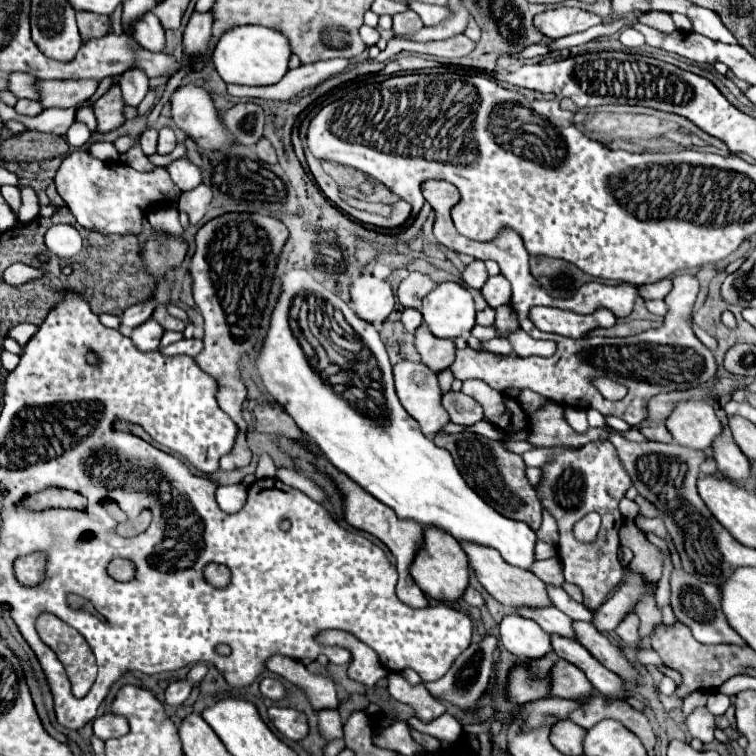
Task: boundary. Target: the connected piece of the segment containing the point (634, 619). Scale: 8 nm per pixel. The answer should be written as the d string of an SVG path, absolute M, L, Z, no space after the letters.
M630 613L630 615L622 621L622 625L616 629L616 633L618 633L618 637L620 637L626 645L640 649L642 637L640 637L640 633L638 633L638 627L640 627L638 615L636 615L636 613Z

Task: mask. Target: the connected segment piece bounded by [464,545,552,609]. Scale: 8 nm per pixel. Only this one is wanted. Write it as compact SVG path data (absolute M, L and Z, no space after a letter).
M464 545L464 551L468 553L470 565L476 571L478 581L484 585L484 589L498 599L502 605L518 609L518 607L530 607L530 609L540 609L540 607L552 607L552 601L548 597L546 585L528 569L518 569L514 565L508 565L502 561L500 553L494 549L486 549L482 545Z

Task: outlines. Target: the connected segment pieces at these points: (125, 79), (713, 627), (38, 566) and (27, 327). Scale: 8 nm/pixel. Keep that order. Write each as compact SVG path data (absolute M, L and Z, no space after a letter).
M134 67L134 69L124 71L118 79L120 79L124 103L132 105L132 107L138 107L140 101L144 99L144 95L146 95L146 91L148 91L148 77L146 77L146 73L142 69Z
M672 571L670 577L670 585L672 585L672 597L670 597L670 605L674 609L674 615L680 623L684 623L686 627L690 627L692 635L700 641L700 643L730 643L730 645L740 645L746 647L746 643L742 641L742 637L728 625L726 615L722 613L722 593L718 587L710 585L710 583L702 583L696 577L692 577L686 571Z
M26 555L20 557L18 563L14 563L14 571L18 581L22 581L22 585L36 585L42 581L42 573L44 573L44 555Z
M22 323L22 325L16 325L8 335L12 337L12 339L16 339L20 345L26 345L26 341L36 333L36 325L30 325L30 323Z

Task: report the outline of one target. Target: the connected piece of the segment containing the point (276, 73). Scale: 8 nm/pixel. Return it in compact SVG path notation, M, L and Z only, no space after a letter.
M236 25L218 39L212 53L212 63L226 83L272 85L288 71L290 55L290 45L282 33L258 25Z

